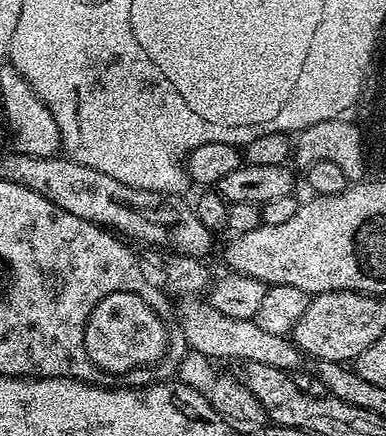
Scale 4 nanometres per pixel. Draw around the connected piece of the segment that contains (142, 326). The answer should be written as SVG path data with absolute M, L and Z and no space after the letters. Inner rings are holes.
M138 282L132 291L112 293L93 309L85 327L91 364L108 373L126 373L158 360L168 343L168 303L165 292Z

